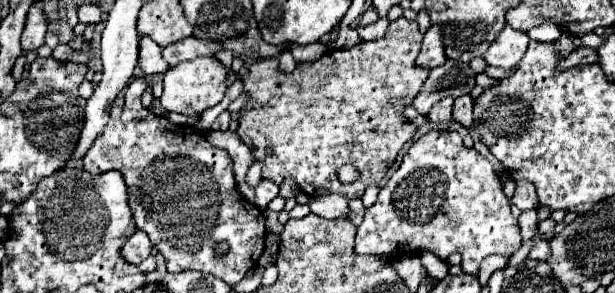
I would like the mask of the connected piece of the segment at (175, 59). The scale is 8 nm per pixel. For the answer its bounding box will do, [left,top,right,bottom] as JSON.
[163,38,219,66]

